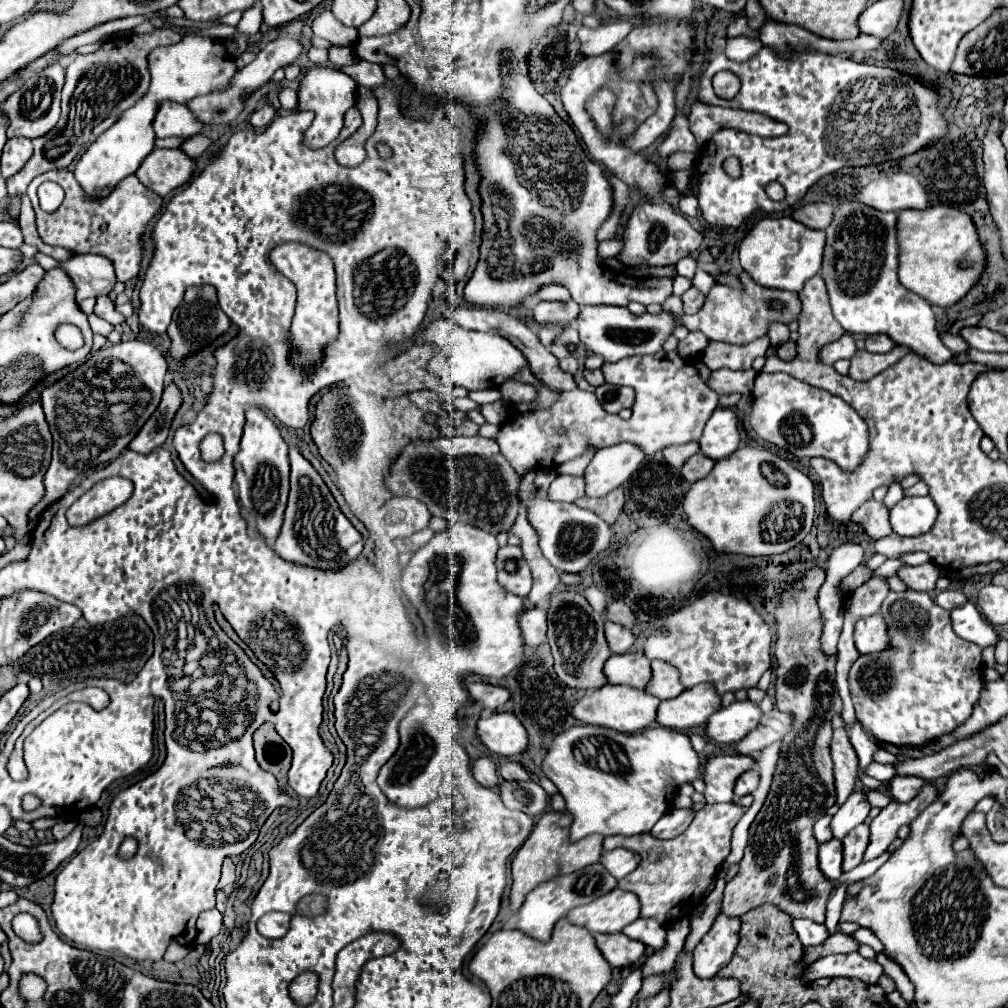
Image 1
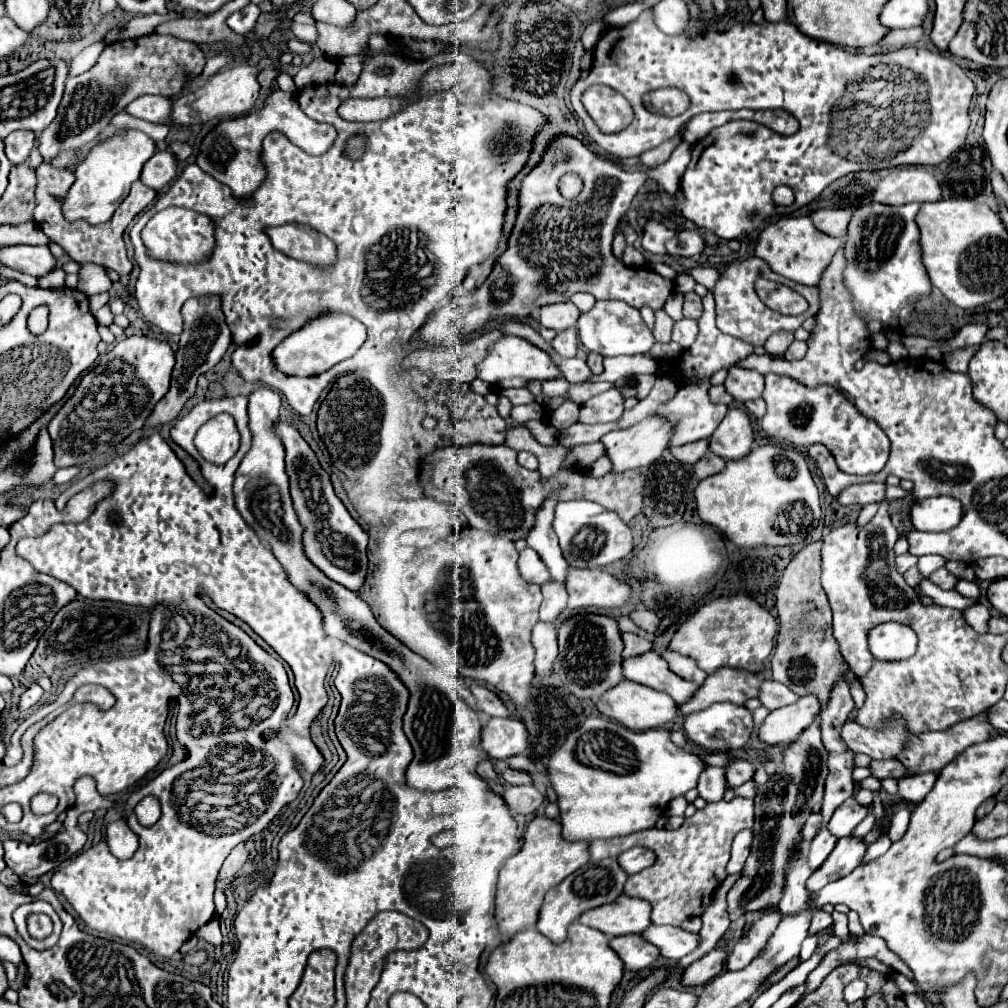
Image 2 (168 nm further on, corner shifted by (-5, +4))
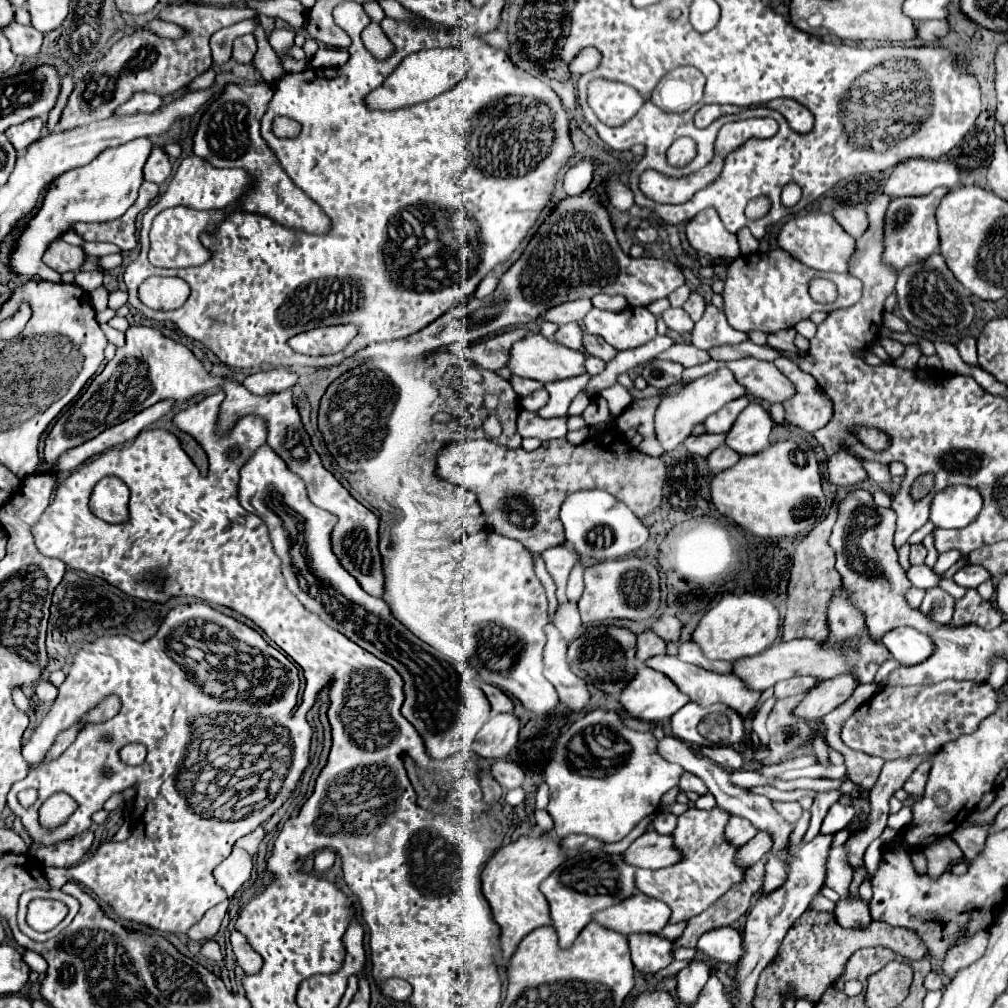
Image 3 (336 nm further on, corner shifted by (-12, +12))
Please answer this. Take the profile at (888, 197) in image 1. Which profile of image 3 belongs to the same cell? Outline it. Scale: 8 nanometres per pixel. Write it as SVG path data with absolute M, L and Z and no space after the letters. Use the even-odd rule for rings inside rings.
M906 160L896 164L888 182L884 184L884 194L888 196L924 196L938 186L956 188L960 176L950 160Z

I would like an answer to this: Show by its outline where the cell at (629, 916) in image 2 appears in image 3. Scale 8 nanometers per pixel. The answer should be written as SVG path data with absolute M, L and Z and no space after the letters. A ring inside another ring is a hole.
M642 892L594 914L594 920L600 926L626 936L636 932L658 934L668 924L668 918L670 908L660 900L644 896Z

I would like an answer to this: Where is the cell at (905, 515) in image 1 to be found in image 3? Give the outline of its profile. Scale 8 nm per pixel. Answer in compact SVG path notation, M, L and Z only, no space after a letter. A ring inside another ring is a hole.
M948 486L932 500L930 520L936 528L964 528L978 518L982 496L970 486Z

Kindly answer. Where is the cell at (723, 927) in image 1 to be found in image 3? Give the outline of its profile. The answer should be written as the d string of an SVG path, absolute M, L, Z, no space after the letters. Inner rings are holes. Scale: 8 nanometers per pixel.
M692 962L690 966L686 966L684 970L678 972L678 986L676 986L676 996L682 1004L694 1004L694 1000L698 998L700 990L704 988L708 976L712 972L712 964L710 962Z

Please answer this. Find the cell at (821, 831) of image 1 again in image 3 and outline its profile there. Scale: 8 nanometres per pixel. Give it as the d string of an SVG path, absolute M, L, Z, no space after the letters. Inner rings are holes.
M772 802L772 804L774 804L774 810L790 824L794 824L802 814L802 808L798 802Z

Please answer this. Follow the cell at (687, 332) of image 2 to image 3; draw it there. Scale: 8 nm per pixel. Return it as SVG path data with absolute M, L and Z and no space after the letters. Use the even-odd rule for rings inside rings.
M668 308L660 314L660 318L670 330L676 330L676 332L690 332L694 328L694 322L682 308Z

